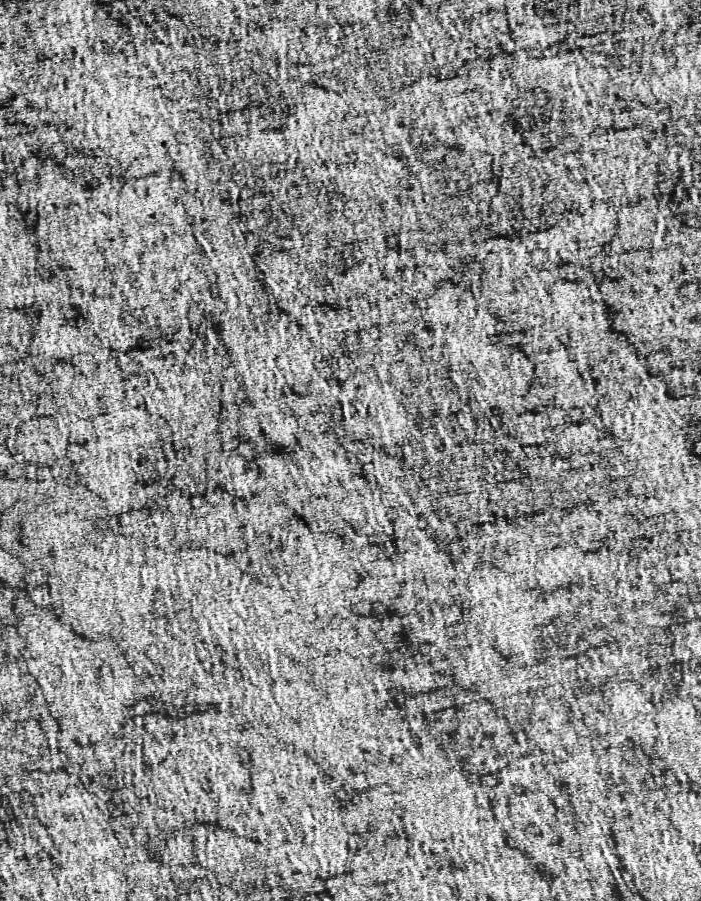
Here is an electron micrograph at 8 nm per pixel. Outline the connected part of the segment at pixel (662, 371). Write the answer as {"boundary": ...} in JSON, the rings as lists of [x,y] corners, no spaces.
{"boundary":[[[654,349],[654,351],[646,357],[646,363],[648,363],[648,367],[650,367],[650,373],[652,373],[652,375],[658,375],[658,377],[666,375],[666,373],[672,369],[672,363],[670,363],[668,355],[666,355],[664,351],[658,351],[658,349]]]}

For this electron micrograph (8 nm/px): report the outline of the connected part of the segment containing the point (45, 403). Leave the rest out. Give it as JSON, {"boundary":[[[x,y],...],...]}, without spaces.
{"boundary":[[[42,393],[38,397],[38,405],[36,405],[36,415],[42,415],[42,417],[56,417],[58,411],[56,411],[56,403],[52,401],[50,395]]]}

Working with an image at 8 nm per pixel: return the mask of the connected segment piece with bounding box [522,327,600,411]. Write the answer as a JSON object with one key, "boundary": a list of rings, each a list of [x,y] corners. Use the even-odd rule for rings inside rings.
{"boundary":[[[534,327],[524,333],[524,355],[530,359],[536,371],[536,381],[530,385],[530,391],[536,395],[536,399],[544,407],[564,407],[564,409],[574,409],[574,411],[586,411],[594,407],[600,399],[600,389],[592,381],[586,381],[570,363],[564,345],[558,341],[558,337],[544,329],[544,327]]]}

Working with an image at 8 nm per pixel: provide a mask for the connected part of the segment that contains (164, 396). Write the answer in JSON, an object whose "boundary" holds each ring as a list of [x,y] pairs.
{"boundary":[[[126,349],[118,353],[118,367],[128,405],[140,407],[166,421],[180,417],[180,409],[184,405],[184,377],[180,363],[172,355],[162,355],[156,349]]]}

